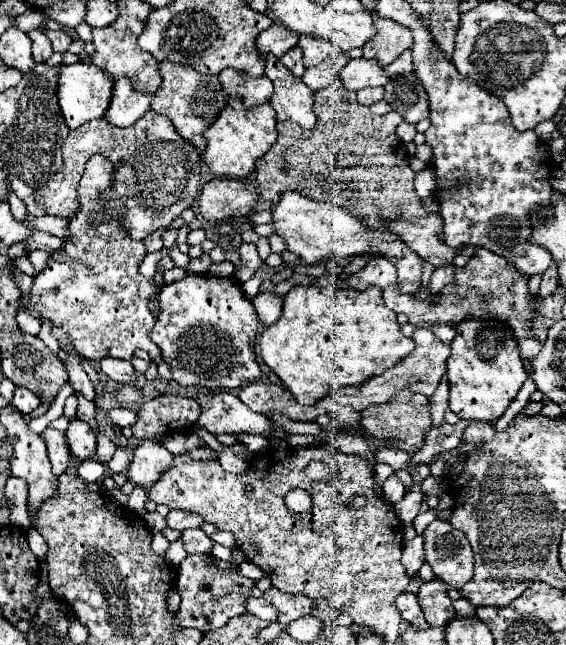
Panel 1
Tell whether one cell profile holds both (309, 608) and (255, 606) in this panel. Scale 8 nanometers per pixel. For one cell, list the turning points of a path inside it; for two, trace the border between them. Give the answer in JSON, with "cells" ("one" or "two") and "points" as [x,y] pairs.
{"cells":"two","points":[[262,598],[264,598],[268,603],[271,603],[275,607],[275,610],[279,613],[277,619]]}

